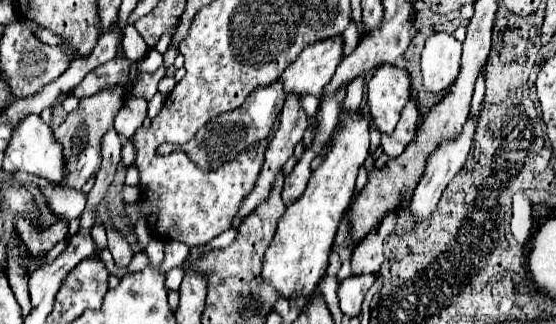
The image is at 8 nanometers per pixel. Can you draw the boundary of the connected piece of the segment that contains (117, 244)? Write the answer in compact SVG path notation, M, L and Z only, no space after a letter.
M108 227L106 231L108 231L108 249L114 257L114 263L118 267L126 267L132 261L132 255L134 255L128 241L120 233L116 233L112 227Z

